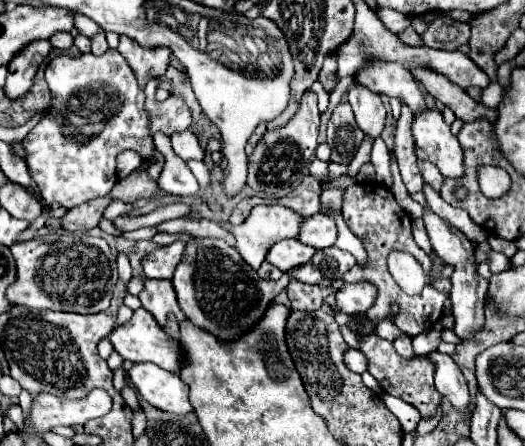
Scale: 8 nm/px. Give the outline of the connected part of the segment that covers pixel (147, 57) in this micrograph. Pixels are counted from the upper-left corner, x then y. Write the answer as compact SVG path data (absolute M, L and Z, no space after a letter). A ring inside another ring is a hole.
M121 36L121 44L117 50L123 54L127 64L133 68L141 86L145 86L145 82L151 76L165 74L169 66L169 56L171 56L169 48L143 48L131 38Z

